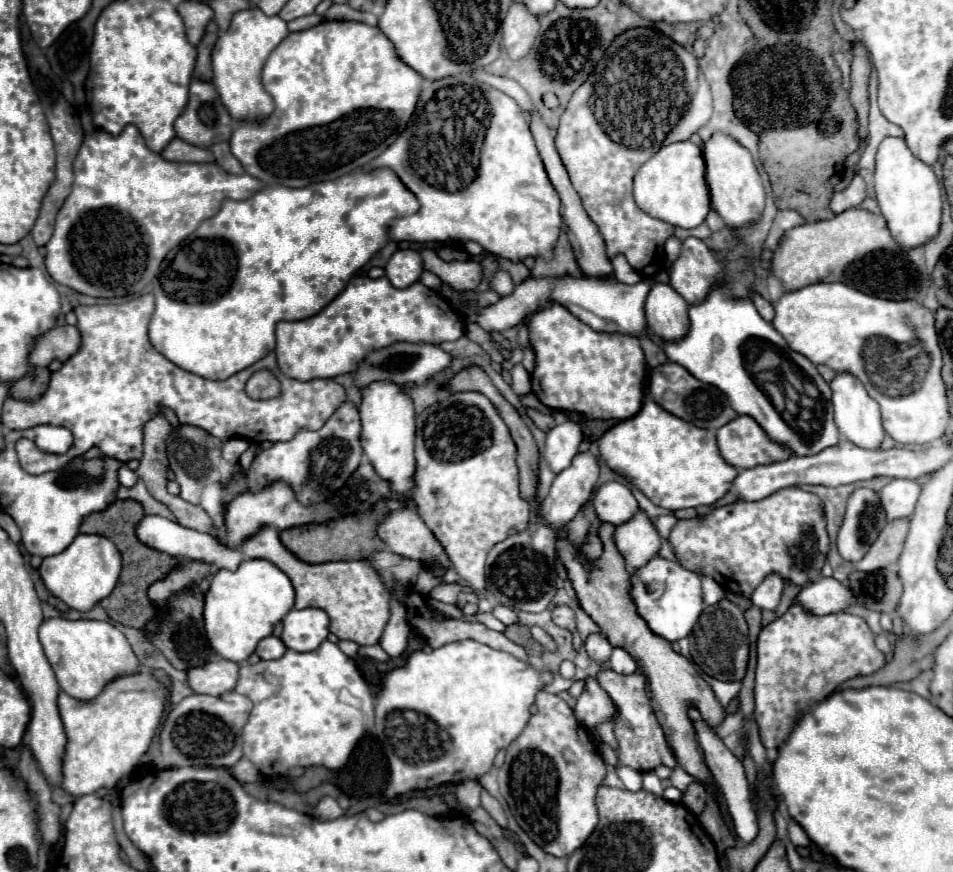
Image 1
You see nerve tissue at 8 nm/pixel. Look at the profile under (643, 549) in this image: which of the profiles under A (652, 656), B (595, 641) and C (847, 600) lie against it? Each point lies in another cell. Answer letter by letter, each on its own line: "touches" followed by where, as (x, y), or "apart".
A: touches (619, 550)
B: apart
C: apart

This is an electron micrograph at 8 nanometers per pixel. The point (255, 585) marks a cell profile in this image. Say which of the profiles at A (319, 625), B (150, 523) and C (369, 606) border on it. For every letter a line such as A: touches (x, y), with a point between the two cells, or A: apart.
A: touches (286, 613)
B: touches (229, 569)
C: touches (281, 571)

